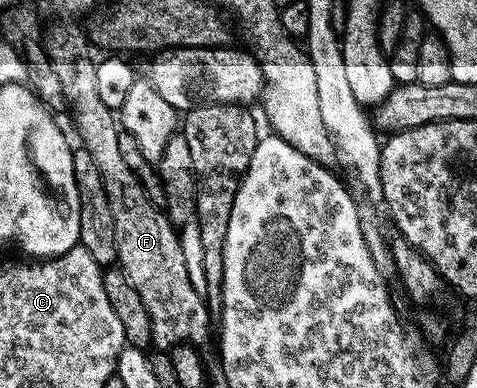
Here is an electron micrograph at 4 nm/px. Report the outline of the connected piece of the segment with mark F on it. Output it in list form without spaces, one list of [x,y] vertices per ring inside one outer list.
[[[63,21],[60,27],[55,27],[51,31],[51,36],[46,36],[45,50],[47,53],[47,59],[51,62],[51,68],[53,73],[57,73],[57,81],[61,83],[61,93],[65,100],[66,106],[71,107],[71,119],[75,122],[75,131],[79,134],[78,142],[89,153],[89,157],[93,157],[93,165],[97,165],[97,173],[101,173],[101,185],[105,185],[105,197],[109,197],[109,209],[113,213],[113,233],[115,234],[115,257],[117,260],[118,270],[123,272],[123,275],[129,281],[129,285],[133,285],[133,289],[137,289],[138,296],[141,297],[142,304],[145,305],[145,313],[149,313],[149,321],[151,322],[151,343],[159,349],[170,349],[177,347],[181,343],[189,343],[196,349],[203,349],[203,346],[207,343],[207,338],[212,338],[213,335],[213,317],[207,309],[204,296],[197,289],[193,289],[193,281],[189,281],[189,272],[185,265],[185,253],[181,253],[181,241],[179,240],[179,231],[176,224],[172,223],[167,218],[166,210],[161,209],[160,204],[154,203],[150,197],[145,193],[145,189],[137,181],[137,177],[133,173],[133,169],[129,169],[129,165],[125,165],[125,161],[121,157],[120,151],[117,149],[117,137],[119,136],[121,127],[117,122],[117,115],[112,108],[107,107],[101,97],[97,94],[97,73],[95,72],[96,60],[91,59],[91,47],[92,44],[88,41],[88,38],[82,35],[77,28],[74,27],[74,22]]]

